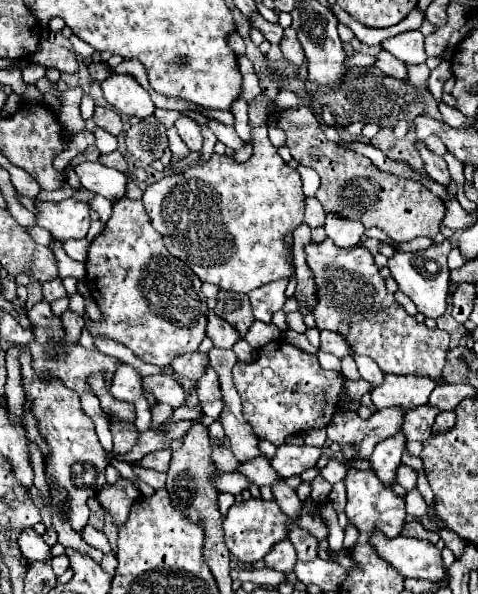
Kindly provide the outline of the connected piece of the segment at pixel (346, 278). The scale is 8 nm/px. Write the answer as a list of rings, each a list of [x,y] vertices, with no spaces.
[[[326,239],[322,243],[310,241],[304,253],[316,281],[316,309],[312,309],[312,315],[318,329],[340,333],[352,353],[374,359],[384,373],[428,375],[442,383],[440,373],[446,363],[450,335],[440,329],[428,329],[398,305],[394,295],[386,291],[384,279],[378,275],[378,267],[366,247],[340,249]]]

